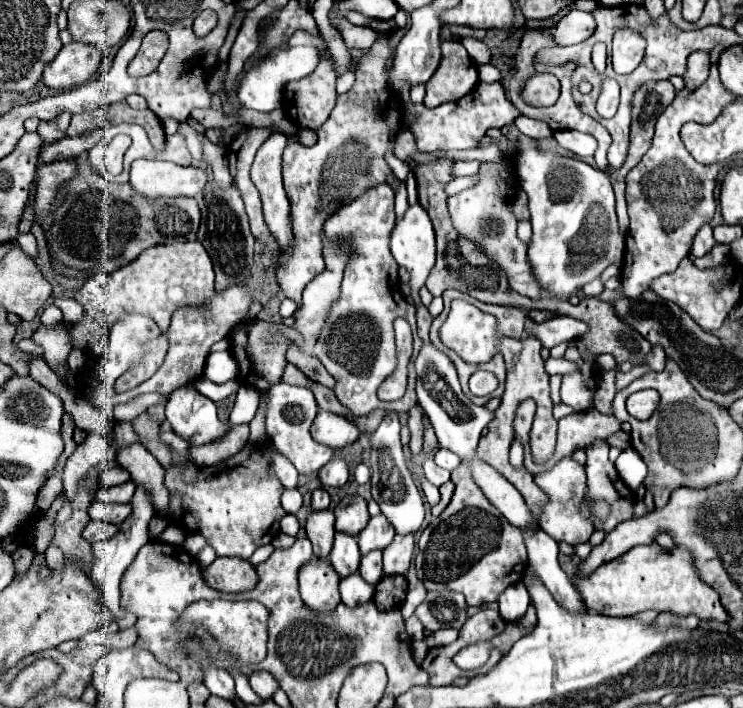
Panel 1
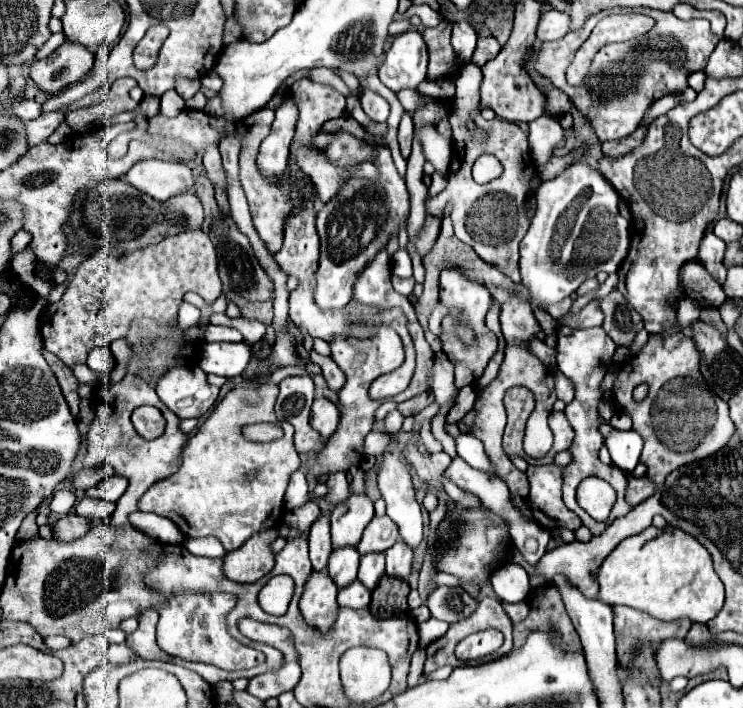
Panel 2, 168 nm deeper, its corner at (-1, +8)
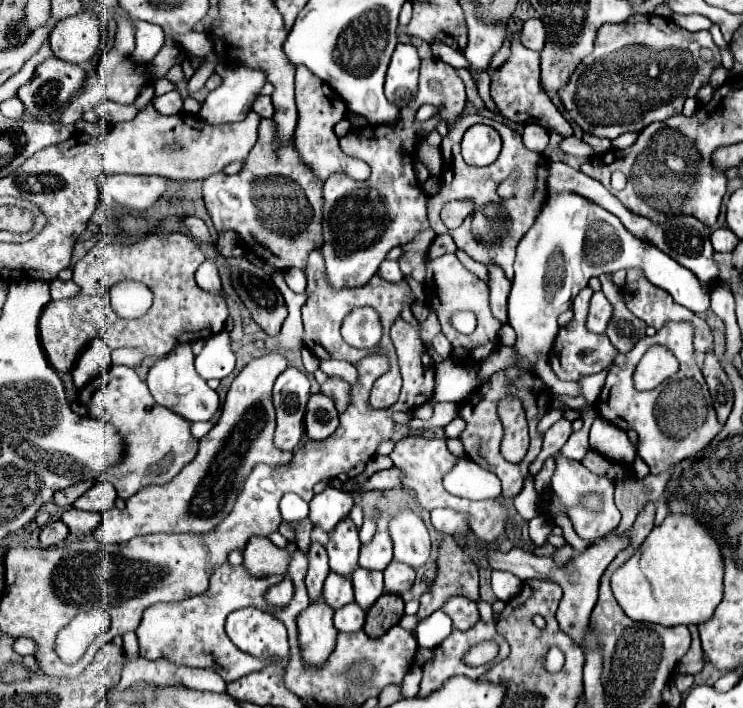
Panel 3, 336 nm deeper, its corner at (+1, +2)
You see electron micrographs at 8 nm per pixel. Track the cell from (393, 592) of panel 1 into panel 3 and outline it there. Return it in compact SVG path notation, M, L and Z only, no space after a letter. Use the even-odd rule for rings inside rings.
M382 594L376 600L376 604L366 612L364 632L370 638L380 638L384 632L388 632L392 626L396 626L402 616L404 616L402 598L394 596L394 594Z

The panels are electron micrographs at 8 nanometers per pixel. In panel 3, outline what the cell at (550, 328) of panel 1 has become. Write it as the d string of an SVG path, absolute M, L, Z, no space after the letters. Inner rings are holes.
M594 292L592 300L590 300L590 314L588 314L588 330L600 334L606 330L608 322L612 318L612 304L606 300L606 296L602 292Z

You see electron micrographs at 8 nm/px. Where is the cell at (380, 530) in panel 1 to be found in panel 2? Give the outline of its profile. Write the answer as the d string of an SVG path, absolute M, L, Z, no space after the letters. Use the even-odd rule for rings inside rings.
M374 516L366 526L362 540L358 542L358 552L384 552L398 540L398 528L388 516Z

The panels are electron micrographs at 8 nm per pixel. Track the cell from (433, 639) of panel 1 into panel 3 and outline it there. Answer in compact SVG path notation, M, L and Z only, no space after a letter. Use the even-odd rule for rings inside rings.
M436 610L416 628L416 640L422 648L438 648L452 632L452 620L442 610Z

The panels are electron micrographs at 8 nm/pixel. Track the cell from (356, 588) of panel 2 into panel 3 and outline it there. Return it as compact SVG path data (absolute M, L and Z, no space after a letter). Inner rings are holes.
M356 602L336 610L334 614L334 626L338 632L358 632L362 630L366 620L364 610L360 610L360 606L356 606Z

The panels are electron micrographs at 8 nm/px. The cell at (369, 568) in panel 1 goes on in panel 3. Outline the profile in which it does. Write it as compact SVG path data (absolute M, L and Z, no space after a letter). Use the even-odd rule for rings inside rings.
M356 568L352 574L352 586L354 586L354 596L356 604L368 612L374 602L384 594L384 584L382 584L382 572L370 572L364 568Z

